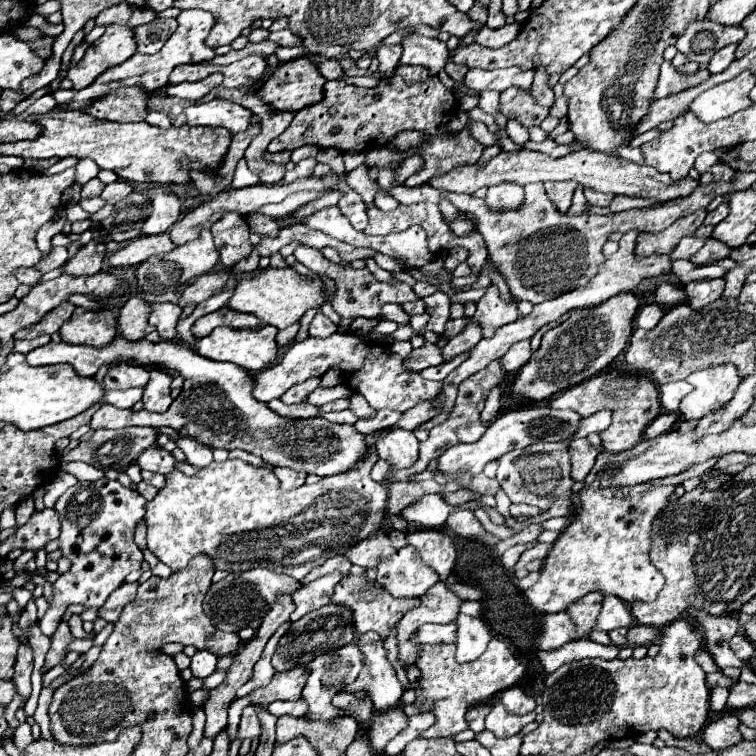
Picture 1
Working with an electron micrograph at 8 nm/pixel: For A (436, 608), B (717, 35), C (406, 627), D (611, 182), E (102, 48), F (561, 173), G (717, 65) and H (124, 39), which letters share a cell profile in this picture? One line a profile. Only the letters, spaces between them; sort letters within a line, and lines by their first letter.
A C
B
D F
E H
G

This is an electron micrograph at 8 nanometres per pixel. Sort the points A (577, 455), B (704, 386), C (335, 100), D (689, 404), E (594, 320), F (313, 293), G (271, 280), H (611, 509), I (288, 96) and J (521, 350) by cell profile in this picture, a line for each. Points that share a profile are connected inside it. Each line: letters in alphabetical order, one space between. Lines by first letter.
A
B D
C
E
F G
H
I
J

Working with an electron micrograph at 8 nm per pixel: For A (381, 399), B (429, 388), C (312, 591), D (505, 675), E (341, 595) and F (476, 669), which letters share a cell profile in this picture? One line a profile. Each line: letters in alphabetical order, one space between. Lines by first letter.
A B
C
D F
E

